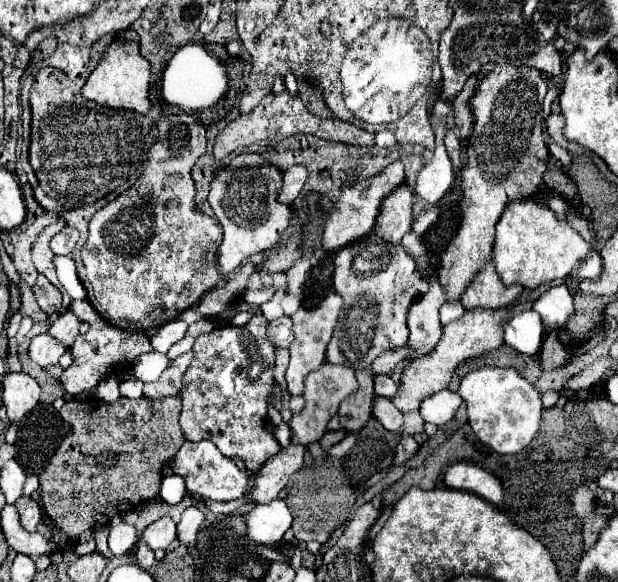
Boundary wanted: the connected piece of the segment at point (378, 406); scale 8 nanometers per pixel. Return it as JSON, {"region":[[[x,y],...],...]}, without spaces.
{"region":[[[375,397],[373,417],[389,431],[397,431],[401,427],[401,423],[403,423],[403,413],[387,397]]]}

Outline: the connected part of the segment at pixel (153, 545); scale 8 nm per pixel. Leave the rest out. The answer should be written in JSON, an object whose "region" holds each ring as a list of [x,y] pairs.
{"region":[[[161,517],[155,523],[151,523],[141,539],[147,543],[149,549],[167,549],[175,541],[175,521],[171,517]]]}

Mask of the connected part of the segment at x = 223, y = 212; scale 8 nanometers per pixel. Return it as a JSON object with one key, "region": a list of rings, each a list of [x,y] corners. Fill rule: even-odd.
{"region":[[[241,153],[237,157],[231,157],[229,165],[225,165],[215,179],[211,181],[211,191],[209,191],[209,205],[215,213],[215,217],[219,219],[219,223],[223,225],[223,243],[219,245],[217,251],[217,261],[219,261],[219,273],[227,275],[233,269],[237,269],[249,255],[253,253],[261,253],[271,249],[279,237],[283,235],[283,231],[289,225],[291,219],[291,209],[287,205],[281,205],[277,201],[277,195],[281,193],[281,171],[271,165],[265,157],[261,157],[259,153]]]}

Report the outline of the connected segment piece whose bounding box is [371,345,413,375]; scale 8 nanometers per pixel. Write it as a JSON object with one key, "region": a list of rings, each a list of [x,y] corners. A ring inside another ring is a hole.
{"region":[[[403,345],[403,347],[397,347],[397,349],[387,349],[385,353],[381,353],[373,363],[371,363],[371,369],[375,375],[381,375],[381,373],[391,373],[393,367],[403,361],[403,359],[411,359],[413,355],[413,349],[409,345]]]}

